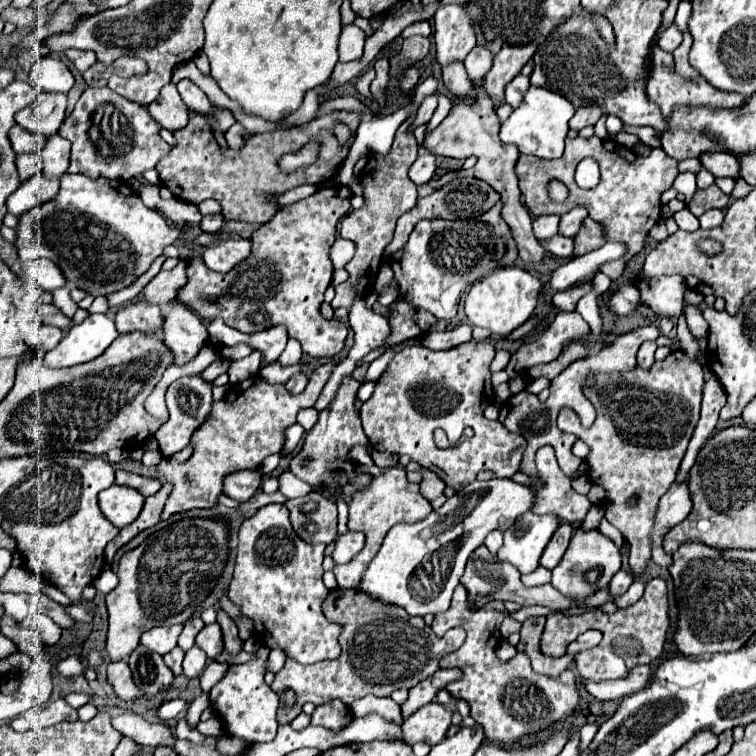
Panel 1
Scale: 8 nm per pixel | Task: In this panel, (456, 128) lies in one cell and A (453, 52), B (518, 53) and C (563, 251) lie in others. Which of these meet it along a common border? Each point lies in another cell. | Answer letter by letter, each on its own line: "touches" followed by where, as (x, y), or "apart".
A: apart
B: touches (487, 92)
C: touches (543, 246)

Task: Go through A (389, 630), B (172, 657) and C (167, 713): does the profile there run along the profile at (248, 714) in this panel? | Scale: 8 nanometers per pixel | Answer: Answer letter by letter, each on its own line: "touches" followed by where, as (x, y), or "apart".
A: touches (278, 704)
B: apart
C: apart

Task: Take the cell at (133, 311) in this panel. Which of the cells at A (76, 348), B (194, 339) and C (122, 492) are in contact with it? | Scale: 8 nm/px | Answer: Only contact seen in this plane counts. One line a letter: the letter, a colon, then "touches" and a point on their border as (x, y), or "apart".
A: touches (115, 325)
B: touches (161, 322)
C: apart

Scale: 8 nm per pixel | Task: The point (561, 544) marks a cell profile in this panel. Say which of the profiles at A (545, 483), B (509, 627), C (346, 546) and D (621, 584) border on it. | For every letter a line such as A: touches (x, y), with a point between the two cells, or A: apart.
A: touches (569, 523)
B: apart
C: apart
D: apart

